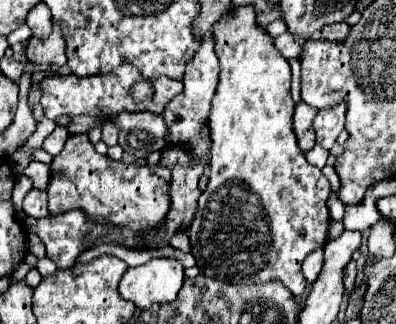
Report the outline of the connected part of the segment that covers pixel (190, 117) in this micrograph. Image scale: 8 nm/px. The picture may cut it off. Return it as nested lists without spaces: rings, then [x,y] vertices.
[[[207,34],[205,40],[201,42],[199,50],[191,58],[191,62],[187,62],[187,70],[185,70],[185,76],[183,76],[185,92],[175,96],[163,112],[163,118],[165,118],[165,122],[171,130],[169,138],[167,138],[169,144],[187,144],[195,150],[195,156],[199,156],[205,162],[209,162],[209,148],[211,148],[207,116],[209,116],[209,110],[211,110],[211,98],[215,94],[217,80],[219,80],[219,60],[215,56],[213,46],[215,46],[215,36]]]

